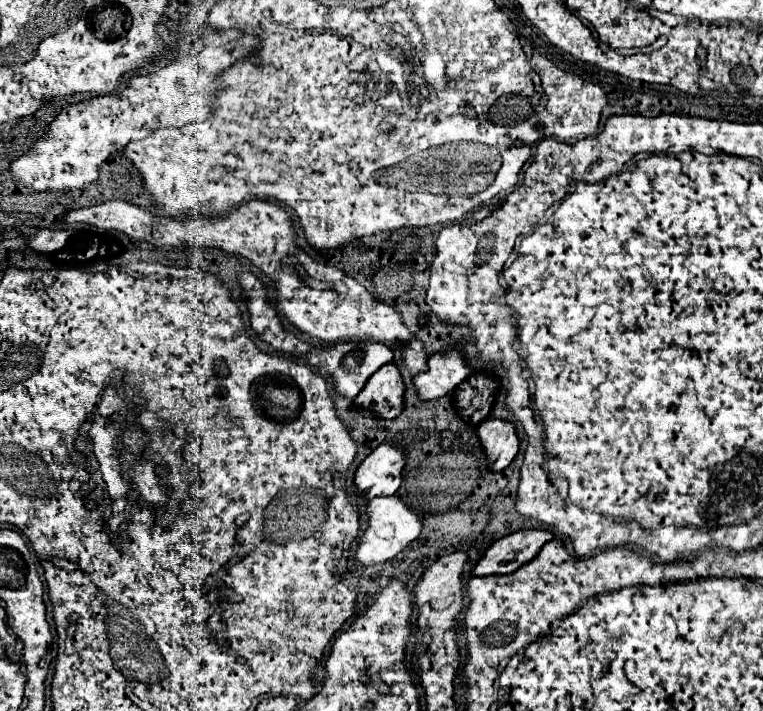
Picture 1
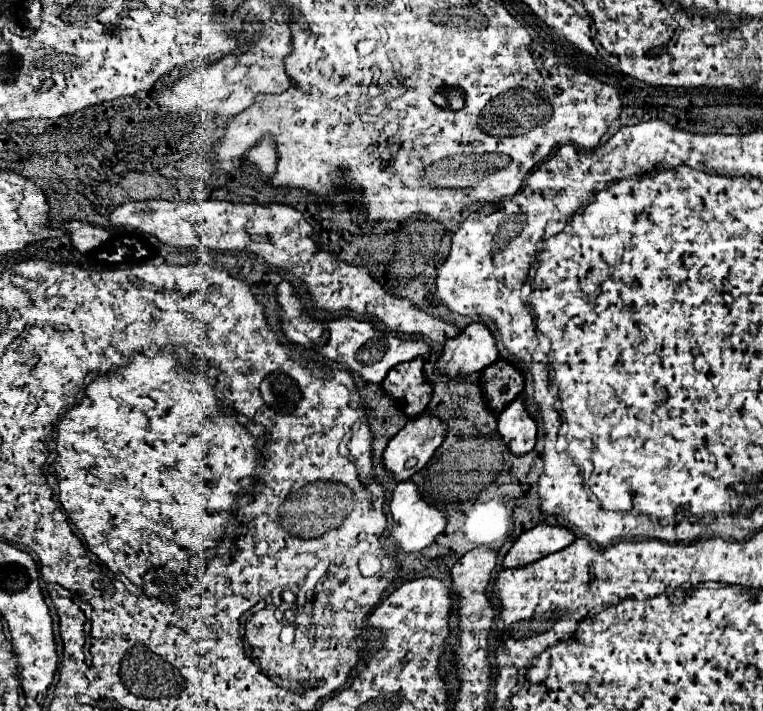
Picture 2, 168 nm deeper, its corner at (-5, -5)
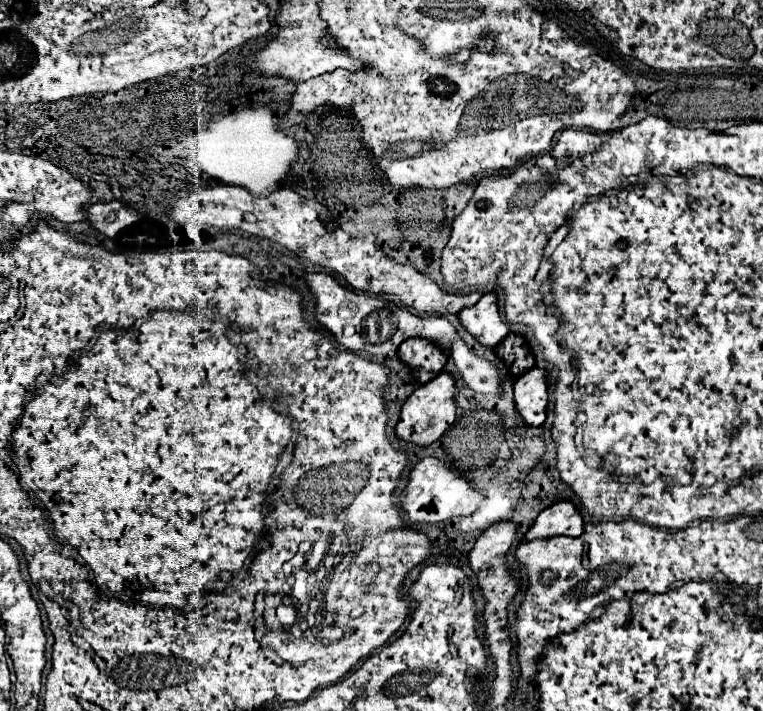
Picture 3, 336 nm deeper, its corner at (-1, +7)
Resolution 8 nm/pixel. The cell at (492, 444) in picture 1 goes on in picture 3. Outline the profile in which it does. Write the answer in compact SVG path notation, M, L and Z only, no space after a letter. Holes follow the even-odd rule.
M531 368L515 382L515 408L529 426L541 426L547 418L547 372Z

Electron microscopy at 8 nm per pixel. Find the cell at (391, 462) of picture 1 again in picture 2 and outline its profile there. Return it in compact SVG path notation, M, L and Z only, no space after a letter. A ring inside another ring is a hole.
M421 414L415 420L409 420L405 424L405 428L387 444L385 452L383 452L383 464L385 470L397 480L397 482L405 482L409 480L413 474L417 474L435 454L435 450L441 446L443 438L445 438L445 424L441 424L435 416L429 414Z

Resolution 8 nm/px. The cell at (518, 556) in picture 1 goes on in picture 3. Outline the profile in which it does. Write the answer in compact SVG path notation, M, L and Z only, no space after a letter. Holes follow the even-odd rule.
M561 500L545 508L531 530L525 534L525 540L549 538L549 536L581 536L583 534L583 516L571 500Z

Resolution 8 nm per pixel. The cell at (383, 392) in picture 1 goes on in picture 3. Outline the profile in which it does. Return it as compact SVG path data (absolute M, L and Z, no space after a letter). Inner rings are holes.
M409 338L399 346L397 356L413 368L413 374L421 384L429 382L443 370L449 354L441 352L437 344L425 338Z

